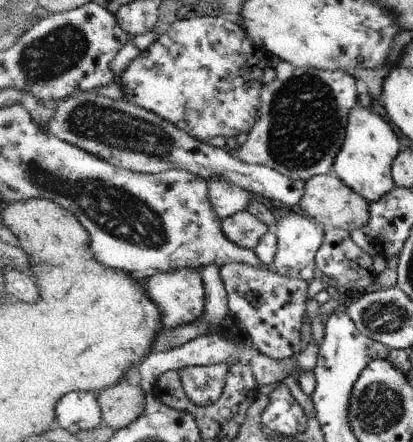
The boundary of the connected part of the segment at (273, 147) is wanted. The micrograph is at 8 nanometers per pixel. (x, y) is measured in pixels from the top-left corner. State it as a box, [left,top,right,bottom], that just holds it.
[228,60,358,181]

